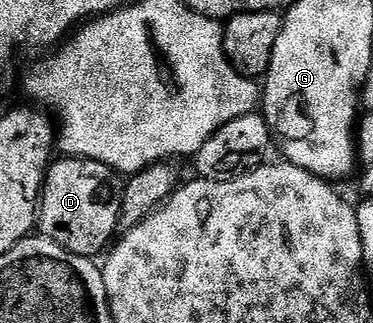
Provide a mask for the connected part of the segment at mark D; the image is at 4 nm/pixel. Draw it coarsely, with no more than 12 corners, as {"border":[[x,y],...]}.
{"border":[[53,159],[39,235],[99,257],[121,229],[121,173]]}

